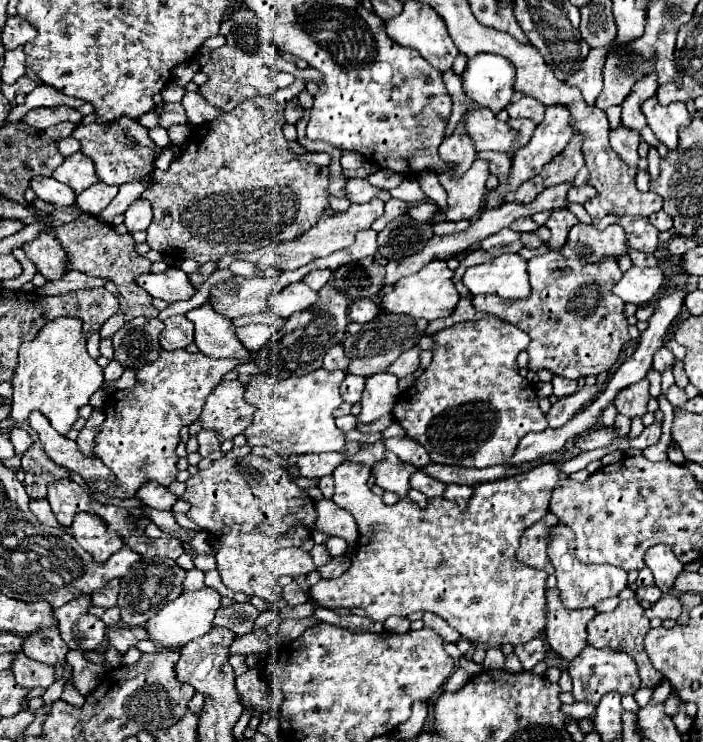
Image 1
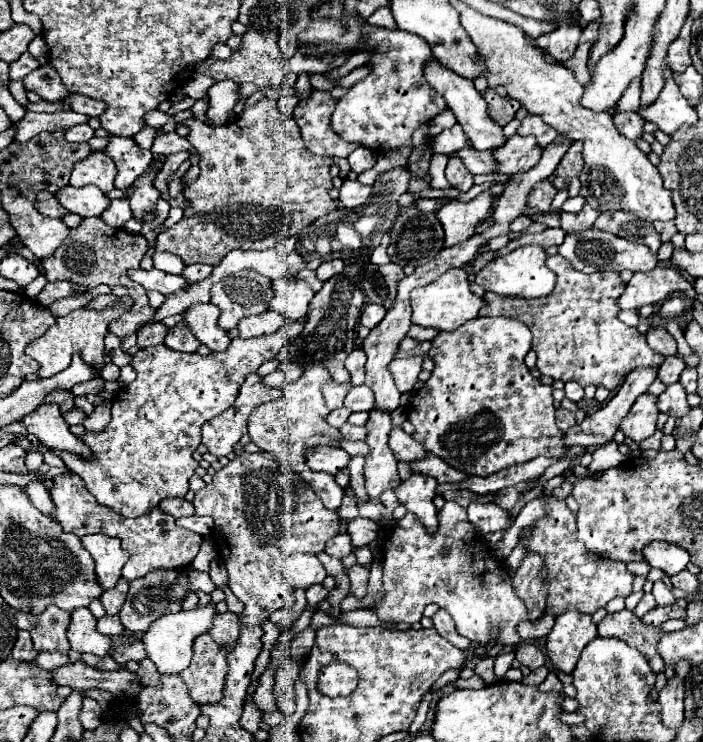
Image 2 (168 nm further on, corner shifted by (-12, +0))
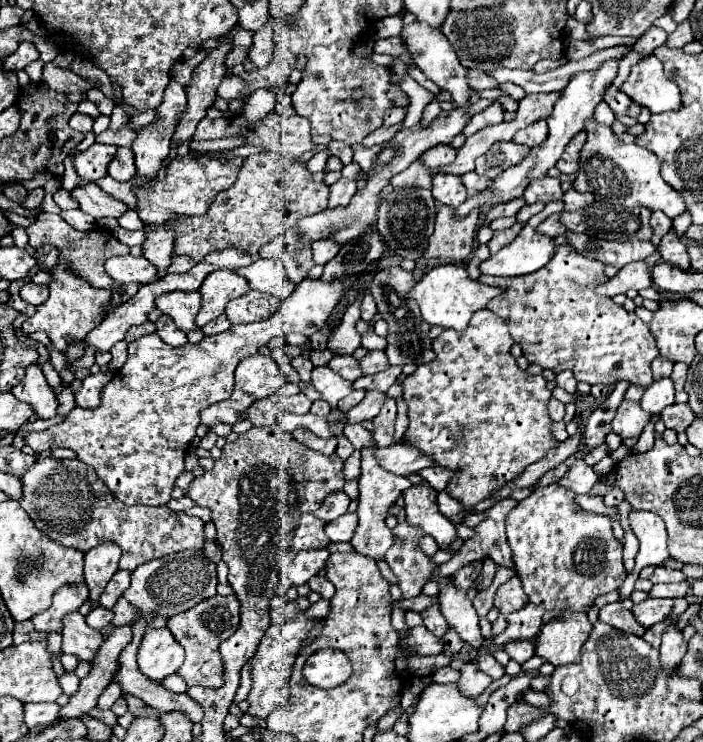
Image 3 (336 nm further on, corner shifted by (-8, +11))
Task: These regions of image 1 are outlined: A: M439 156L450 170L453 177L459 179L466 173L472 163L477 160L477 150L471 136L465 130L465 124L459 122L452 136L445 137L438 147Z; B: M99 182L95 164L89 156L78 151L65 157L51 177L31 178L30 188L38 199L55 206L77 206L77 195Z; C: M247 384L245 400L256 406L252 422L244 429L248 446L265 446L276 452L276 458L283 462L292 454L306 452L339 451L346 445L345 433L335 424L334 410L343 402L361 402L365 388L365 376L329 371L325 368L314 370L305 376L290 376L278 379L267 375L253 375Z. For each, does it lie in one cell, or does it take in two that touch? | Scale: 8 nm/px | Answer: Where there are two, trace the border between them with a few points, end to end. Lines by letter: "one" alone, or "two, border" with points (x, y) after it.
A: one
B: two, border (51, 177), (67, 183), (76, 195)
C: two, border (346, 373), (338, 389), (343, 401)

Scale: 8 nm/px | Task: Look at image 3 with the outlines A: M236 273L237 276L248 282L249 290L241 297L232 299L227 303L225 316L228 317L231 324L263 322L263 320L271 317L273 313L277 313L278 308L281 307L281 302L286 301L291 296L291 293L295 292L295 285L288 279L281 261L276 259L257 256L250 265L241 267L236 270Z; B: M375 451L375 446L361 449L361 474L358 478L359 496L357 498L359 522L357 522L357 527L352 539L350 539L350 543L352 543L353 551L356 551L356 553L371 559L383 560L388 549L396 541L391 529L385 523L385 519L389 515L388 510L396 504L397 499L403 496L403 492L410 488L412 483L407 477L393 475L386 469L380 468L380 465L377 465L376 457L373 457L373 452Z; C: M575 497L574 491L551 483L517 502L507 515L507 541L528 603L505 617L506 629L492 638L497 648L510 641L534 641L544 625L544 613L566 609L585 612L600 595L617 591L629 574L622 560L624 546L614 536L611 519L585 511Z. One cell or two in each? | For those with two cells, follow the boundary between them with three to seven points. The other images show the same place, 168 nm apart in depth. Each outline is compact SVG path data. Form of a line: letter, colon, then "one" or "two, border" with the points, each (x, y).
A: two, border (249, 290), (254, 289), (272, 294), (281, 301)
B: one
C: one

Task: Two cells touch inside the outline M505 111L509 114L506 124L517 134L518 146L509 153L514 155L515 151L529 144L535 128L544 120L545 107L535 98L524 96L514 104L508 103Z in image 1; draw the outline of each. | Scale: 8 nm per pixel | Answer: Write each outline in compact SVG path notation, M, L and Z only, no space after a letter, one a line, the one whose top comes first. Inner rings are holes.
M532 97L520 98L514 104L508 103L505 111L508 112L509 118L532 120L535 124L540 125L544 120L545 107L538 100Z
M509 118L506 124L511 126L512 130L517 134L518 146L515 146L514 150L509 153L509 155L514 155L515 151L529 144L530 139L534 135L535 128L537 128L537 124L532 122L532 120L513 118Z

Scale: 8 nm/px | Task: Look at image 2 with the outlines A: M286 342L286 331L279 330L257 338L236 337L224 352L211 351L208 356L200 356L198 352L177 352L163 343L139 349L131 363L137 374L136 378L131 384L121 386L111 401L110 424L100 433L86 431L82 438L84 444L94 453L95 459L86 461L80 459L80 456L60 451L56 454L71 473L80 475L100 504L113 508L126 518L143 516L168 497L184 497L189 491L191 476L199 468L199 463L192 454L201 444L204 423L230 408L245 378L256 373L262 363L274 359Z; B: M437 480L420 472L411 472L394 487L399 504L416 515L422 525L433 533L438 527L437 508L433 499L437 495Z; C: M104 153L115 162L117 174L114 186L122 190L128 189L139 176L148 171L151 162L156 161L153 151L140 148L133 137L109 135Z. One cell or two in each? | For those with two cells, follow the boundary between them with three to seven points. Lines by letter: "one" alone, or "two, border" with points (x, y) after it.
A: one
B: one
C: one

